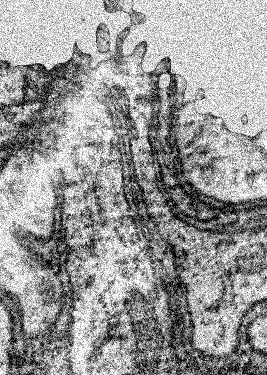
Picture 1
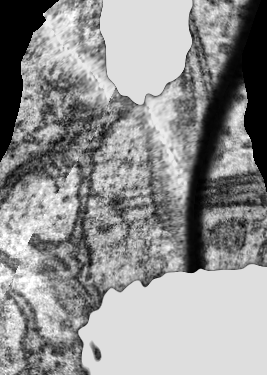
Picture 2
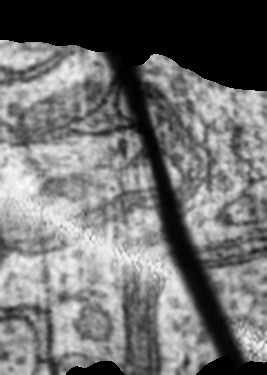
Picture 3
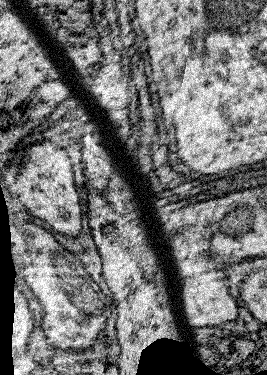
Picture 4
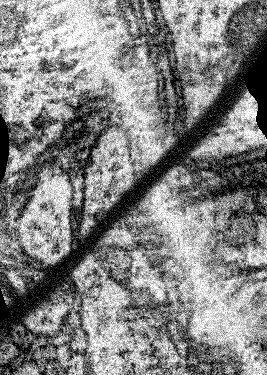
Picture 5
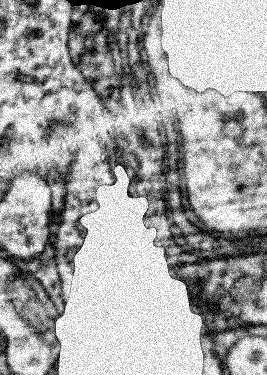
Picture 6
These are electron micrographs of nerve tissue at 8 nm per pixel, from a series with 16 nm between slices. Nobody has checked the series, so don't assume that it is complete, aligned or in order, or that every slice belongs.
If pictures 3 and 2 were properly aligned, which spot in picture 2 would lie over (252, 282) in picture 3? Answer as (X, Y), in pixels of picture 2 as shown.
(217, 14)

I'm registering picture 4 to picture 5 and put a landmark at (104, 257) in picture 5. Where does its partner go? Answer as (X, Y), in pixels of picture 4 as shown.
(139, 260)

